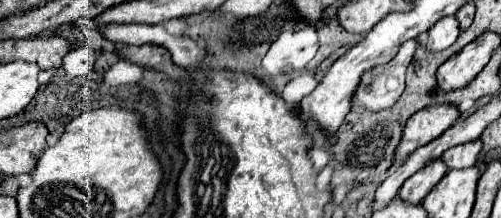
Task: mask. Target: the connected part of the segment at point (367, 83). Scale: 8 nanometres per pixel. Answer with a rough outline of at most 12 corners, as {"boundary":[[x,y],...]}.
{"boundary":[[406,41],[398,55],[362,75],[354,95],[364,109],[392,107],[416,51]]}

